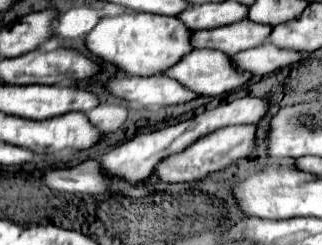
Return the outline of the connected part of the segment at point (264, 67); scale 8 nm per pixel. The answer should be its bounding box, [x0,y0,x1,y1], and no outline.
[233,42,303,76]

